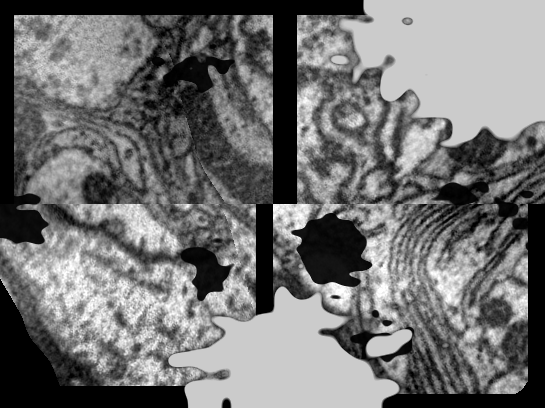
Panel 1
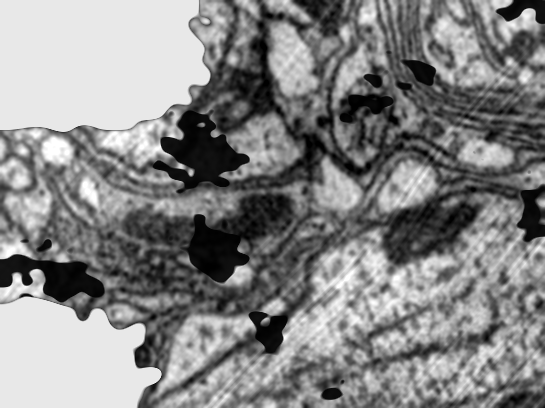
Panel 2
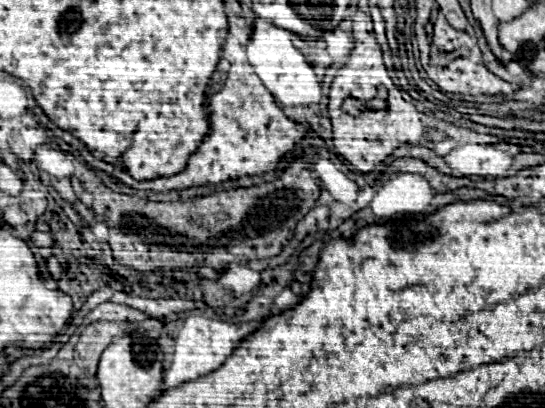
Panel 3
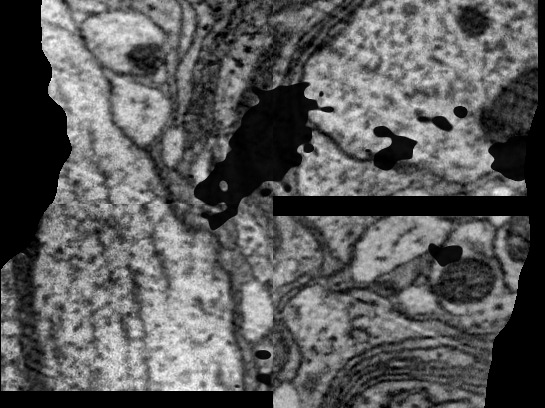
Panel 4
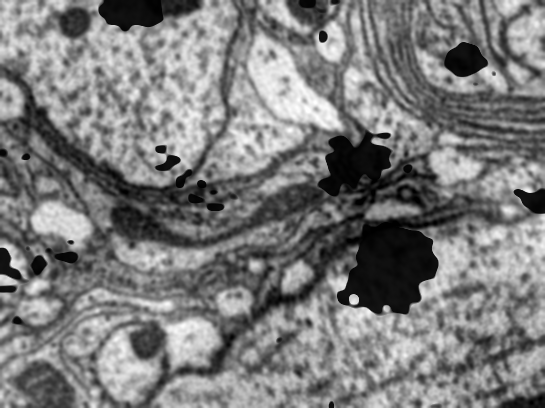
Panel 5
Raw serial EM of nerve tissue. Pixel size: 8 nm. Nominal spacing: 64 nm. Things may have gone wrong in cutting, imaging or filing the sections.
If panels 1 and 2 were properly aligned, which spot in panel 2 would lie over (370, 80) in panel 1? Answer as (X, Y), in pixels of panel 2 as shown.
(218, 75)

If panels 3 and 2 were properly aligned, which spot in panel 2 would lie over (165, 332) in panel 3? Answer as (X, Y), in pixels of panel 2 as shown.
(160, 333)

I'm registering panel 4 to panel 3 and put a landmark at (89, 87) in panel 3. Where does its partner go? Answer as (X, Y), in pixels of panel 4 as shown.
(406, 30)

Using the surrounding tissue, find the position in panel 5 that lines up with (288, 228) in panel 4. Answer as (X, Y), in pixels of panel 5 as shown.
(285, 182)

